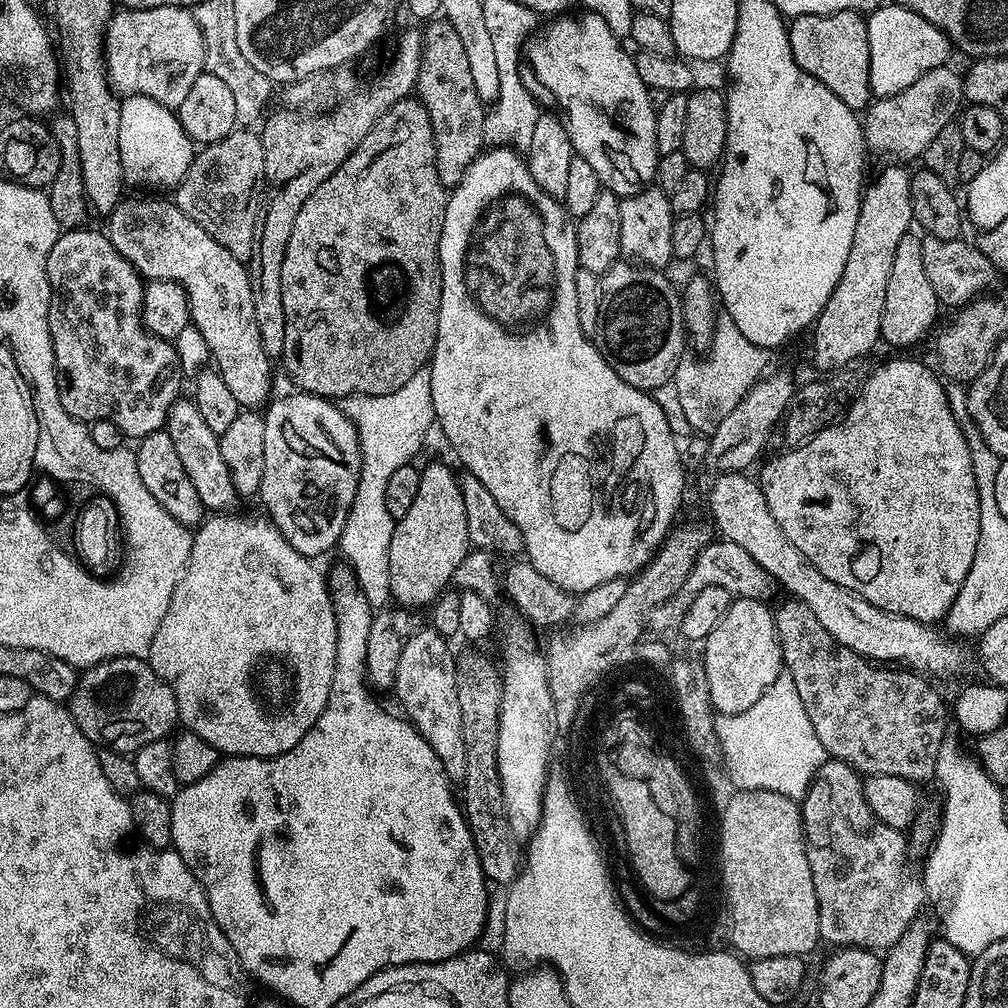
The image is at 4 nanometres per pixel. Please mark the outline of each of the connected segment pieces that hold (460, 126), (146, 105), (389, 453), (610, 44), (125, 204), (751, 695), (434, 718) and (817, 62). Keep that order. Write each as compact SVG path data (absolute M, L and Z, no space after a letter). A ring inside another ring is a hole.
M437 18L423 29L423 33L424 49L415 95L426 106L426 114L430 114L438 178L442 178L444 187L451 190L458 182L462 182L466 170L485 147L486 104L478 98L478 90L474 90L466 50L454 26L450 26L443 18Z
M138 94L121 99L119 114L118 146L125 185L174 190L185 177L196 153L195 143L182 130L177 113L148 96Z
M427 367L418 370L418 374L414 374L408 379L403 386L398 386L398 390L394 390L390 394L378 394L377 396L345 396L339 401L338 407L344 411L346 418L350 418L350 422L356 428L358 434L358 442L360 443L360 473L358 474L358 486L354 490L354 502L350 506L350 514L346 518L346 526L340 535L340 542L338 545L338 552L344 555L343 563L352 569L354 578L360 587L360 593L368 600L373 609L380 610L385 607L384 603L389 603L392 591L390 590L390 538L396 529L396 520L390 518L390 510L386 510L386 486L390 482L390 477L394 474L394 470L398 470L398 466L406 466L413 463L417 458L416 451L424 444L424 439L428 436L428 431L434 428L434 421L436 415L434 414L434 398L430 394L430 378L432 377L431 371Z
M585 11L584 16L572 15L564 14L553 19L556 21L544 33L541 31L529 39L526 45L526 64L527 67L528 64L532 67L532 76L537 81L529 79L527 86L537 101L552 99L560 107L558 112L568 131L573 153L590 162L594 174L598 174L601 185L607 191L623 198L629 195L630 190L639 189L642 184L640 144L653 143L653 121L646 107L646 89L642 78L638 78L633 53L628 53L620 45L623 44L621 37L616 36L614 30L610 30L604 17L589 11Z
M121 199L114 211L108 213L106 223L106 235L114 250L136 267L145 281L169 280L184 288L191 324L206 338L208 355L230 394L238 398L241 409L256 410L267 405L273 395L274 362L262 346L262 334L258 334L252 297L254 280L244 269L245 261L234 258L226 246L214 242L171 199Z
M750 598L733 599L730 610L722 616L719 626L702 642L702 659L706 670L706 680L710 682L710 696L712 707L719 715L742 714L742 710L750 710L770 686L782 675L782 661L780 658L780 639L776 633L776 618L773 609L765 601Z
M421 626L404 640L398 657L398 674L394 693L404 707L403 715L426 738L440 755L444 773L449 778L466 774L466 742L462 734L462 713L458 704L457 653L452 653L449 641L430 626Z
M835 12L834 14L806 14L797 16L788 24L790 48L794 62L810 74L822 86L834 90L846 106L860 114L872 103L874 97L870 86L870 38L868 21L858 12Z

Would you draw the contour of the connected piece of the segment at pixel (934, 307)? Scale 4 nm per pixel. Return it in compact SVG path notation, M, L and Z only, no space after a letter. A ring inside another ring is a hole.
M909 234L898 242L898 250L894 253L894 266L890 270L890 283L886 286L886 306L882 306L882 326L880 340L893 344L896 348L908 348L916 344L936 324L936 311L942 308L940 300L934 294L934 286L930 286L930 278L926 278L926 266L922 263L921 237Z

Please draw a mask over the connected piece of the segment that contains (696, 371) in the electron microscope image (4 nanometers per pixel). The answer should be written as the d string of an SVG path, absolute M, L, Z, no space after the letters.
M720 314L705 360L695 360L692 356L696 357L692 354L685 355L676 367L676 400L680 403L680 412L684 415L685 422L694 431L711 434L769 371L769 353L747 340L727 314Z

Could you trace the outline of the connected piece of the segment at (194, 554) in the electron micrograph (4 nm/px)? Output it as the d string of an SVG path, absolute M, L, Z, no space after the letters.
M212 514L195 529L188 550L188 565L170 598L170 606L166 610L166 618L162 618L162 626L158 626L158 634L154 634L154 642L147 654L147 661L152 668L174 690L178 720L187 731L198 734L198 738L206 738L217 753L230 756L280 756L286 750L298 746L298 742L318 722L326 702L330 698L330 690L334 682L334 662L338 650L338 626L336 611L332 605L332 594L328 591L325 573L315 568L313 561L307 556L298 554L286 538L275 528L272 521L260 516L232 516L236 514Z

